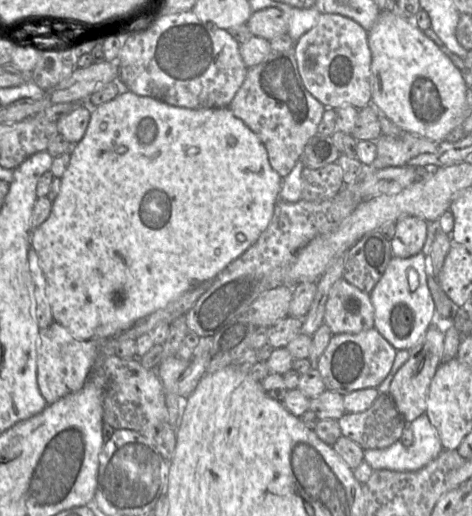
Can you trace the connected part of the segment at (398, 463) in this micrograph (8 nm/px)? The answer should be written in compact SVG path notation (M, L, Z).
M423 413L407 423L413 432L413 443L405 447L397 440L384 449L363 450L363 461L372 470L396 472L417 471L437 458L444 450L437 430Z

